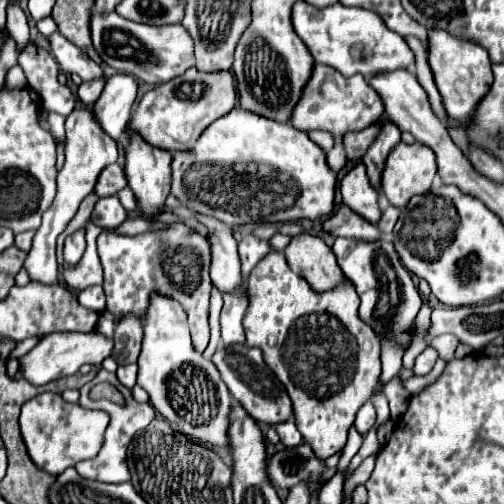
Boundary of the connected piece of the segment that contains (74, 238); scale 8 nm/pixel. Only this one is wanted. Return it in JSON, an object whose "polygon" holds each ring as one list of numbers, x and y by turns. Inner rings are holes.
{"polygon":[[78,229,76,233,72,233,72,235,66,237,66,241,64,241,64,259,66,259,66,263,74,265,82,257,82,251,86,247,84,233,86,233,84,229]]}

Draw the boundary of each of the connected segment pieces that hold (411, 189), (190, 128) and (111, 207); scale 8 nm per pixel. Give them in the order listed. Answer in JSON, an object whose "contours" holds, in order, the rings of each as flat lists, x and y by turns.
{"contours":[[[398,143,384,165,382,171,382,193,386,195,386,199,394,205,394,207,406,207,406,203,410,201,412,195,420,195,426,193,434,181,436,175,436,155,434,151,430,151,428,145,422,143]],[[192,67,178,79,158,85,148,91,136,113,132,115,132,129,138,131,148,143,166,151,188,151,194,147,202,131,218,117,230,113,236,107,236,85,230,71,196,71]],[[110,195,110,197,100,197,96,201,90,221,94,221,102,229,112,229,112,227,118,227,126,219,126,215,128,213,120,205,118,195]]]}

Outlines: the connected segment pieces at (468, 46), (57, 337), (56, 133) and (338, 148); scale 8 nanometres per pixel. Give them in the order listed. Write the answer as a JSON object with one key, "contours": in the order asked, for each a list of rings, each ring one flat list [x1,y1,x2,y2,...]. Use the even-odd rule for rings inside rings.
{"contours":[[[430,29,428,31,428,63,434,73,436,87,442,95,444,109,450,117,468,123,470,115,482,95,486,95,490,83,492,83,492,69,488,53,482,45,472,43,464,37,454,37,450,31,444,29]],[[98,331,90,333,50,333,40,339,40,343,20,357,20,367,24,373,24,379,28,379,34,385,46,385,54,379,74,375,84,363,100,365,106,357,110,357,114,351,114,339,108,339,100,335]],[[50,113,48,115,48,125,50,125,50,135,56,139,56,143,64,141,64,119,62,115,58,113]],[[343,137,335,138,334,147,327,153,327,164,334,172,339,172,347,163,343,148]]]}

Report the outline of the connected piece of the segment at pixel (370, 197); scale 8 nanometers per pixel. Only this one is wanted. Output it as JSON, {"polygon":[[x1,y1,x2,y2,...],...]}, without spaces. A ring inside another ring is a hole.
{"polygon":[[358,161,346,177,340,181,340,193,342,201,358,215,362,215,370,223,378,223,382,217,382,209,378,203,378,191,372,187,366,167,362,161]]}

